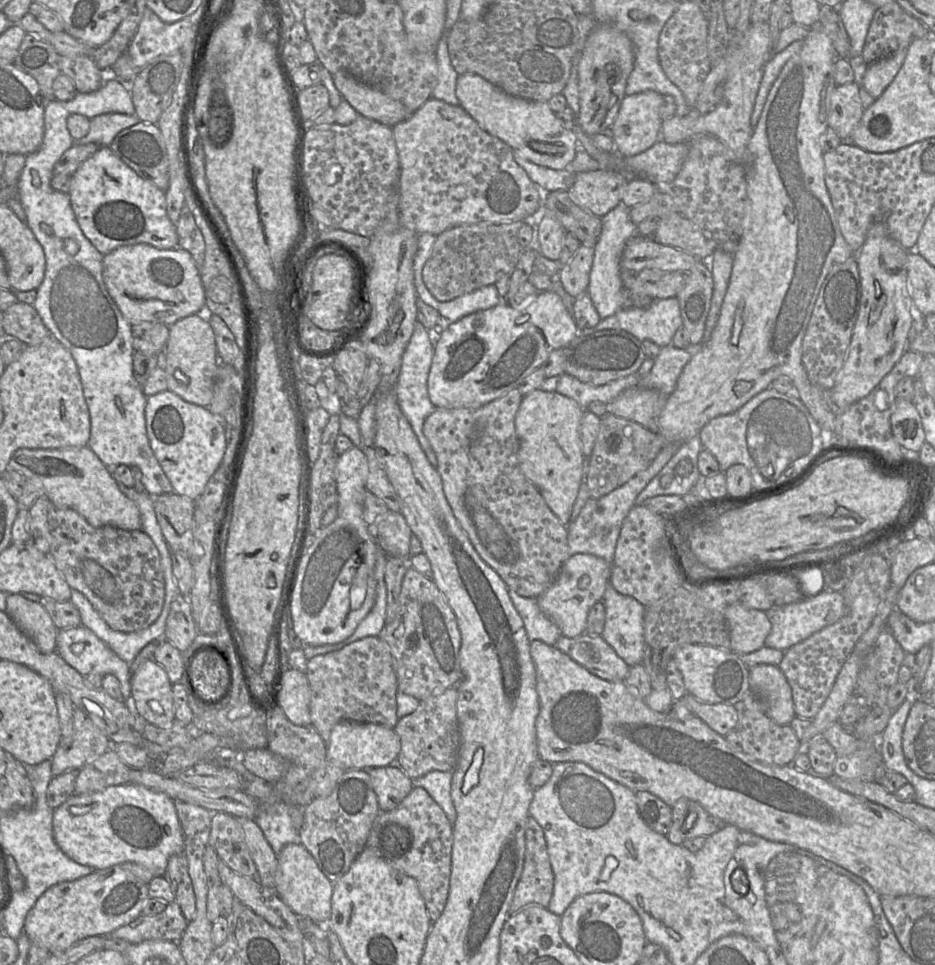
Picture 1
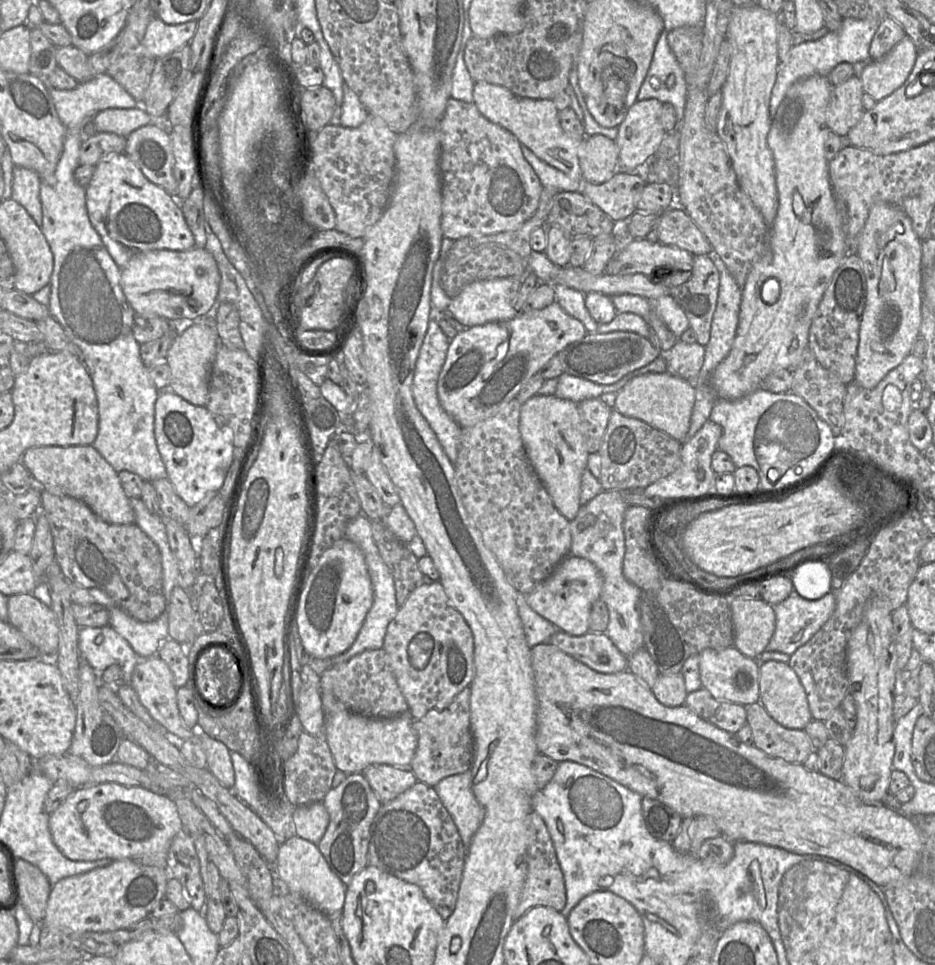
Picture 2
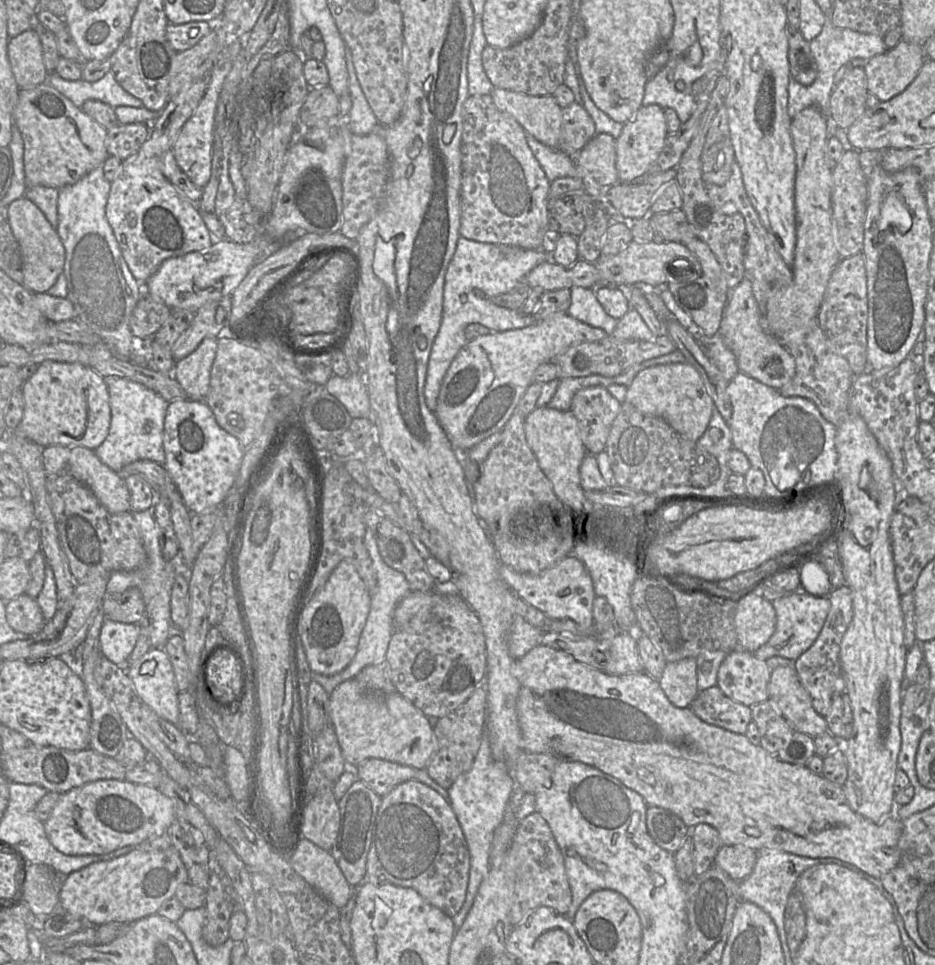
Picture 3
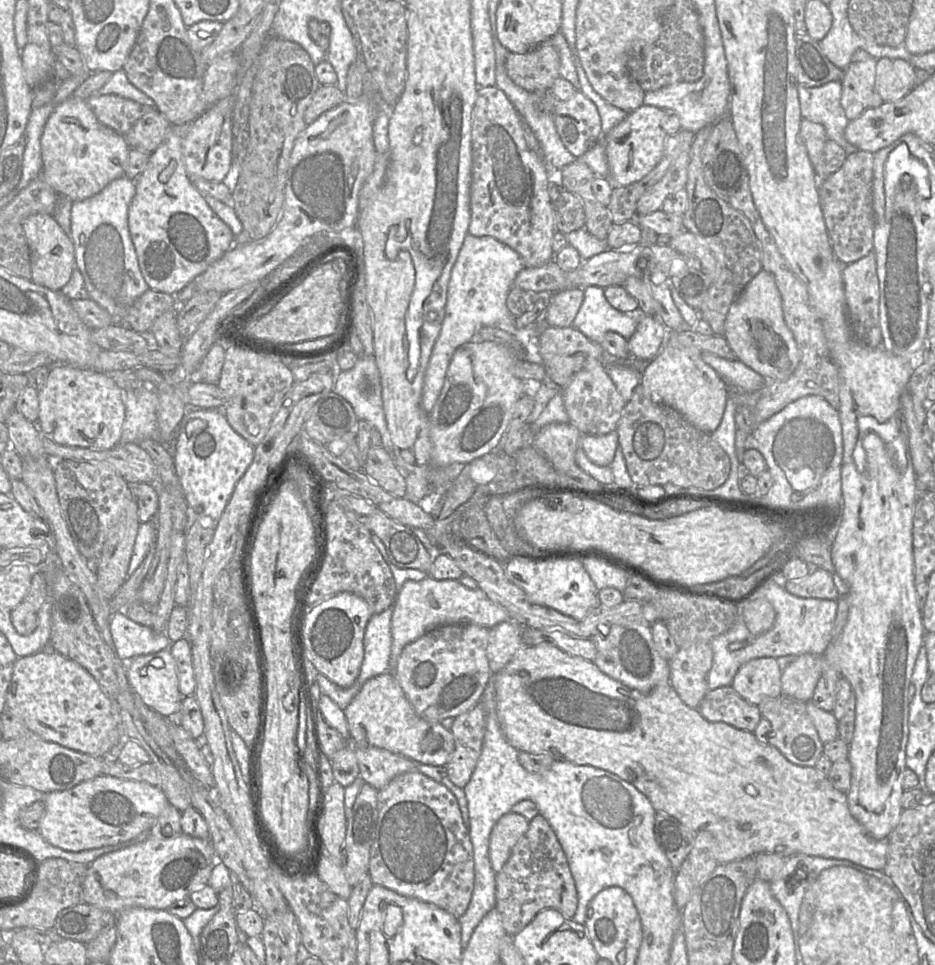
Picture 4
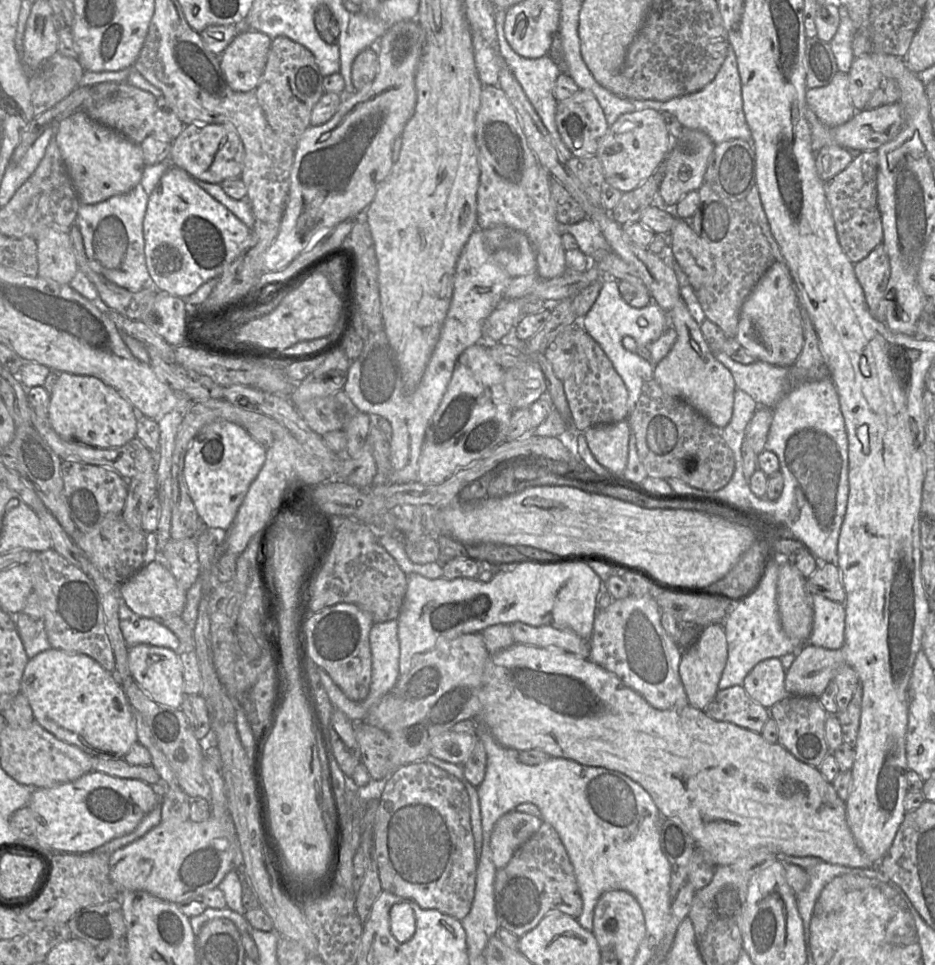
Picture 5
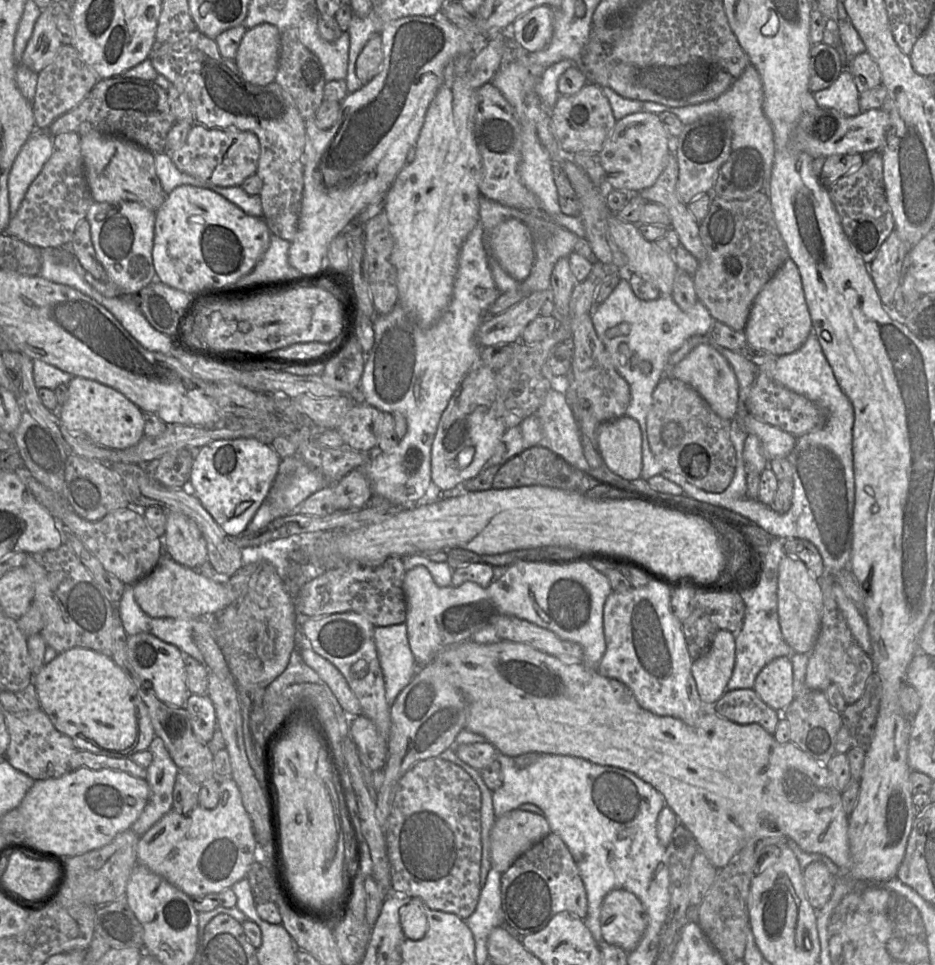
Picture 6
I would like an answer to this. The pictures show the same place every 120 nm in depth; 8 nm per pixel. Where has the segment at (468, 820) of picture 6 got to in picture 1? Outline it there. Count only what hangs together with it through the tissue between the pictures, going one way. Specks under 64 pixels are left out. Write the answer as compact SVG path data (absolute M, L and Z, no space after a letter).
M414 787L395 809L381 811L371 828L367 847L417 881L428 915L432 922L436 921L449 894L453 824L430 794L422 787Z

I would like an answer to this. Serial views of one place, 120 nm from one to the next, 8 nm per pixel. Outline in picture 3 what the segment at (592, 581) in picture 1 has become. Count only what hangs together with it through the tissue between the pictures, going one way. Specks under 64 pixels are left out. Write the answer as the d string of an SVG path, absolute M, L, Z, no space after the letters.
M568 555L538 575L521 574L500 564L500 575L515 594L528 604L556 620L571 620L581 631L593 629L593 601L596 597L592 579L583 563Z

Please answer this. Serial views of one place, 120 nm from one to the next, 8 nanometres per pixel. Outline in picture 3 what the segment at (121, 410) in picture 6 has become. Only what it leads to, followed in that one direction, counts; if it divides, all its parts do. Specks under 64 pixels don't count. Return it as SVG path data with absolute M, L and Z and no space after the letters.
M45 361L21 389L23 417L13 430L17 436L42 446L85 447L95 450L106 439L111 423L109 391L105 379L81 363Z

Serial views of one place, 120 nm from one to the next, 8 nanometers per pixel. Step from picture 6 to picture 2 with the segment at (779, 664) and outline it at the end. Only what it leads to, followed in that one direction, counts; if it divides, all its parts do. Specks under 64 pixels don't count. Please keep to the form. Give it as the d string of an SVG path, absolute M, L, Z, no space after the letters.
M733 645L723 649L707 648L701 651L698 655L702 688L708 690L715 699L744 706L759 702L759 664L754 659L743 655Z

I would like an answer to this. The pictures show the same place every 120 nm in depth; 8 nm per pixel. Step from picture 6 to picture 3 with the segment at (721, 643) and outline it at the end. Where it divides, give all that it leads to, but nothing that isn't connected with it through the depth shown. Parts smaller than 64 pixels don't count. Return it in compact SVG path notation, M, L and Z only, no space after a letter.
M688 657L667 663L658 681L674 706L678 708L690 707L699 693L696 658Z

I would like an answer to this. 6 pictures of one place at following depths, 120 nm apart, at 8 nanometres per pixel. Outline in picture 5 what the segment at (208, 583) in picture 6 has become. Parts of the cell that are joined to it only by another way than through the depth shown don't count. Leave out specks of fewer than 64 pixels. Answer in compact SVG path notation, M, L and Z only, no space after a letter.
M161 560L147 562L118 587L119 596L138 616L160 621L165 616L180 616L186 604L186 592L180 589L167 565Z

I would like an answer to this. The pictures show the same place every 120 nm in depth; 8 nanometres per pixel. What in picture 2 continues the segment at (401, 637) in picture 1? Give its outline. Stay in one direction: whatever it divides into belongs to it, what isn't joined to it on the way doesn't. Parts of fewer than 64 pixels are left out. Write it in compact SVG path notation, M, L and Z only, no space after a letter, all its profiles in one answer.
M425 577L424 583L409 595L389 623L383 650L396 682L409 707L422 704L430 709L446 708L464 688L469 687L475 673L474 639L463 616L453 607L439 581Z

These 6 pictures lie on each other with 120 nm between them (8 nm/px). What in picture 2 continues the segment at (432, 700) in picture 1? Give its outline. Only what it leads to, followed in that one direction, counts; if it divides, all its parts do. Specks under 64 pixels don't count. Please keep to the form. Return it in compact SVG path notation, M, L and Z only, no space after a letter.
M470 687L464 688L444 709L430 709L420 719L414 719L417 747L409 765L418 781L434 787L443 778L463 773L471 768L474 740L470 723Z

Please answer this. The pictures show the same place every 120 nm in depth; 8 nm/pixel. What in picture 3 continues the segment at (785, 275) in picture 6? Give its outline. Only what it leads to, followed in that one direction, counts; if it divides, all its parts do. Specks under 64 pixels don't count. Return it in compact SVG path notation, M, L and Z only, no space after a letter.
M743 279L730 292L718 333L735 355L742 373L776 390L787 385L795 376L794 357L779 340L766 331L749 280Z

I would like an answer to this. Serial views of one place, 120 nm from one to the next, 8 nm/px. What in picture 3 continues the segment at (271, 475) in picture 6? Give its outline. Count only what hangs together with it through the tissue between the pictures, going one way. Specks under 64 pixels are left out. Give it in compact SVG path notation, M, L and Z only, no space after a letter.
M185 399L168 403L163 447L164 467L190 512L198 514L219 509L237 478L244 447L236 437L218 425L206 402Z

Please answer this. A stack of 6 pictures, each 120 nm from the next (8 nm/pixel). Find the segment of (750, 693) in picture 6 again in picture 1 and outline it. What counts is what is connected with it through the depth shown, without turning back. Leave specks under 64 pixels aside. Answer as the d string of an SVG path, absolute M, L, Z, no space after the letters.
M686 694L681 700L694 715L718 734L724 736L737 729L740 718L739 707L724 703L705 703L690 694Z

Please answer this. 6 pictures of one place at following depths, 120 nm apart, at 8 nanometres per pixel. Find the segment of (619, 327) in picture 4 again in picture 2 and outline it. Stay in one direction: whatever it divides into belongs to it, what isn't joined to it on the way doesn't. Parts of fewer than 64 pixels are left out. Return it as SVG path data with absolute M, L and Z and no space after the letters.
M554 283L555 301L570 316L579 320L588 333L597 333L599 324L585 306L585 294L568 286Z

